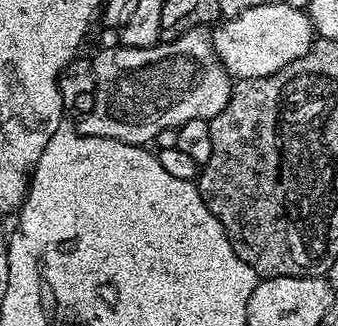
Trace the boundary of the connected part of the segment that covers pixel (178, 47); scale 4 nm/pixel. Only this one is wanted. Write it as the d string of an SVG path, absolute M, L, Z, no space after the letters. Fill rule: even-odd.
M192 28L174 40L161 40L146 48L105 48L92 57L97 83L95 106L76 121L75 127L84 136L111 138L124 144L148 145L156 141L159 130L178 129L191 118L210 121L219 115L233 93L234 81L215 54L208 31Z

